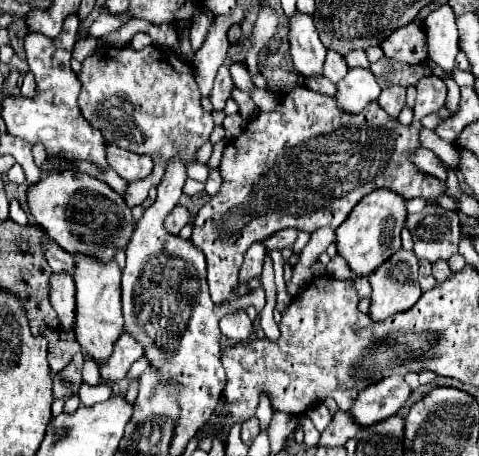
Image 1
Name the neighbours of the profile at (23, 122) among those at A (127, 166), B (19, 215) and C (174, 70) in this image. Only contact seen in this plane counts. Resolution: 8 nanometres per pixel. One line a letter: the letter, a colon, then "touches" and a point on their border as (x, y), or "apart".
A: touches (105, 153)
B: apart
C: touches (81, 111)

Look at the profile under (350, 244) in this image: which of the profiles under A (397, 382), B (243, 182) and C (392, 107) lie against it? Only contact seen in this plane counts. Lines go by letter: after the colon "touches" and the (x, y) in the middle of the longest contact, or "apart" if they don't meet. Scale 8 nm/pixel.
A: apart
B: touches (369, 194)
C: apart

